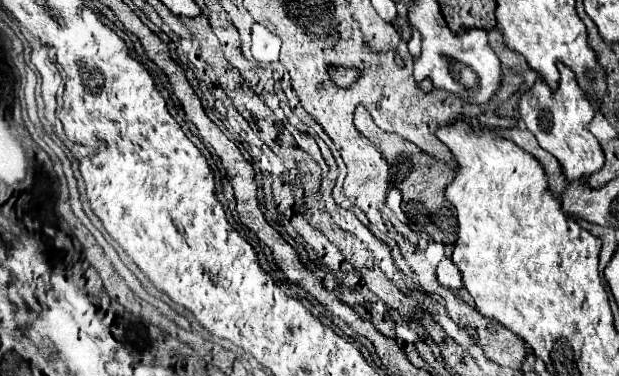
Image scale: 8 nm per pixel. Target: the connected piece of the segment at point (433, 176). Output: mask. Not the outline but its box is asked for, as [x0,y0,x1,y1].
[355,106,457,244]

